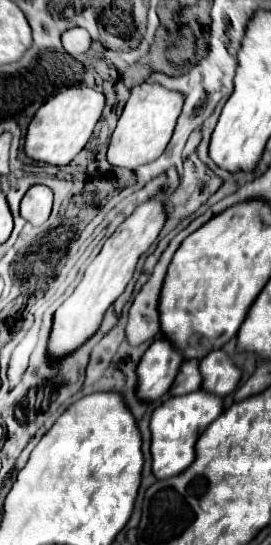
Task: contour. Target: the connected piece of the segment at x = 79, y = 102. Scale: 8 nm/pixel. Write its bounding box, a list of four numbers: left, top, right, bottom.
[24,88,104,166]

